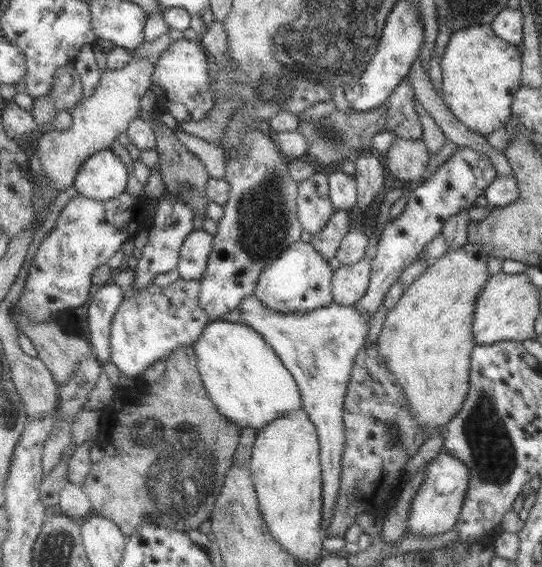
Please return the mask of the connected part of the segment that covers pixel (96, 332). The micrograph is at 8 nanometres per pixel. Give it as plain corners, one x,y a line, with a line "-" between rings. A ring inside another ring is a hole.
115,283
99,287
91,296
88,307
90,343
96,356
104,364
112,362
111,329
114,316
124,302
125,288

